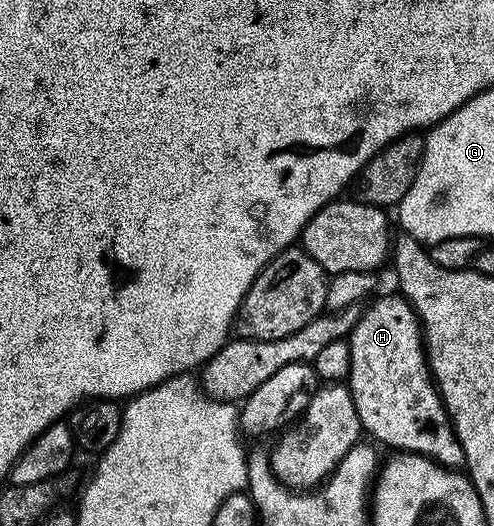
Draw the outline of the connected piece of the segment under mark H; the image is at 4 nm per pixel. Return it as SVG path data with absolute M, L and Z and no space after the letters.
M393 294L378 299L373 306L365 305L358 324L346 339L350 348L350 372L346 385L352 393L363 433L373 434L377 443L385 442L393 446L393 451L421 454L449 468L463 467L464 449L452 431L452 420L444 409L444 401L440 398L440 391L432 381L432 371L428 368L420 319L407 298Z

